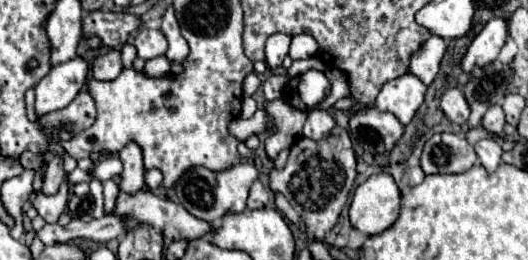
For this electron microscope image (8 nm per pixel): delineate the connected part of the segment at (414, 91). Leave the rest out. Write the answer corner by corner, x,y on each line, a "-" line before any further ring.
405,73
403,77
397,77
393,81
387,81
375,101
375,107
379,111
389,111
393,113
401,125
407,125
419,105
423,103
427,87
415,77

